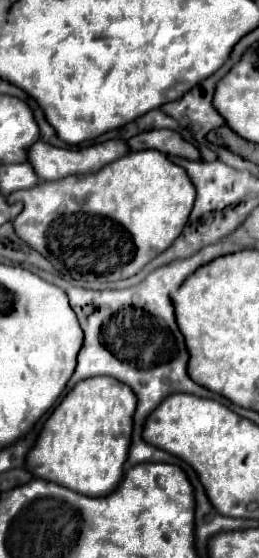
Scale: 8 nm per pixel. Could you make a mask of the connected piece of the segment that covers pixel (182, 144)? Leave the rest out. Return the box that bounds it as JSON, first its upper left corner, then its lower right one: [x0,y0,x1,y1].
[127,130,199,160]

